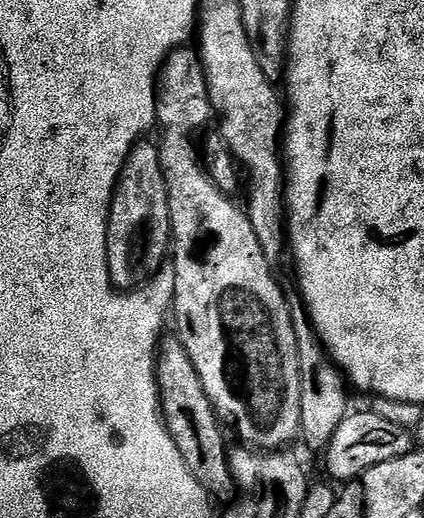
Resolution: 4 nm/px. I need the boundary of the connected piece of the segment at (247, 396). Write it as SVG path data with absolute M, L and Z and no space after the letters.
M191 45L179 46L176 50L171 50L167 58L164 59L163 66L160 67L160 77L156 87L156 120L159 129L164 129L164 135L158 138L160 148L160 159L162 160L162 176L166 176L166 192L168 193L168 211L172 217L172 229L170 231L171 241L176 242L176 262L174 269L176 272L176 300L174 303L174 318L176 314L176 330L182 345L193 361L194 368L201 378L202 388L205 389L209 402L216 411L216 416L225 427L233 426L236 434L241 438L245 447L261 452L280 452L292 441L300 438L300 421L302 420L302 388L300 387L300 369L298 368L298 340L294 332L292 323L292 313L288 310L289 299L284 298L284 290L276 283L276 278L272 275L273 263L264 255L262 244L250 224L247 213L240 210L216 187L216 182L204 171L204 166L200 163L200 154L196 151L196 142L192 137L207 124L213 121L214 111L210 92L208 91L208 81L204 75L204 65L200 63L200 55L195 49L191 50Z

